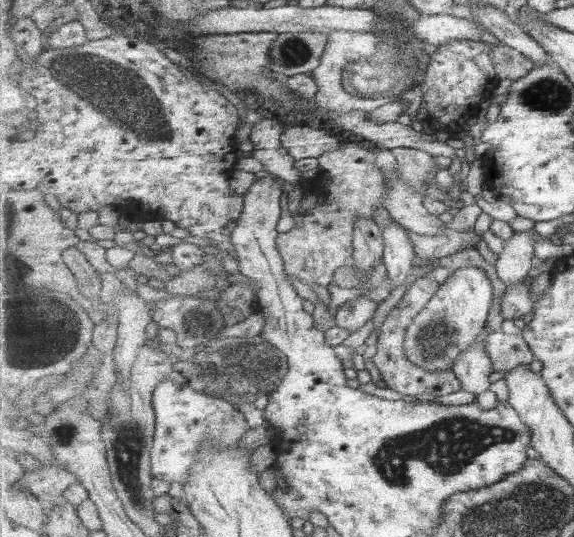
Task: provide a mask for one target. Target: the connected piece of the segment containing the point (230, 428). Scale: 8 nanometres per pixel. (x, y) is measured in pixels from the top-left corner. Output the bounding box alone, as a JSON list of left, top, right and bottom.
[151,380,249,485]

